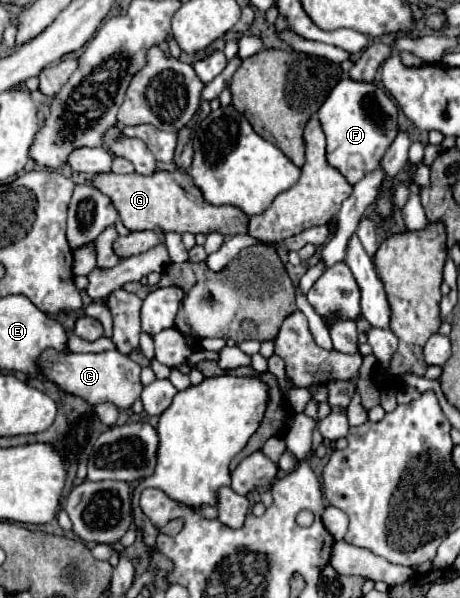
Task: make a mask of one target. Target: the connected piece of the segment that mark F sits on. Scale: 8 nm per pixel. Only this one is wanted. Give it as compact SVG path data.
M343 78L329 94L329 98L321 104L319 108L319 122L323 126L323 132L327 136L327 164L331 164L333 168L337 168L345 180L349 184L357 184L363 176L367 176L369 172L373 172L381 160L383 160L383 152L387 152L387 148L393 144L399 126L397 126L397 108L395 102L391 100L391 96L375 86L375 84L367 84L367 82L355 82L351 78Z

